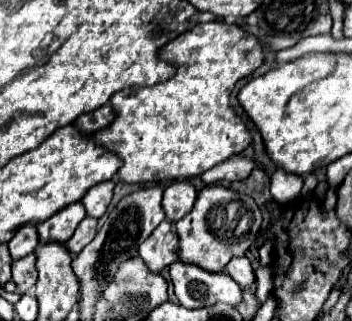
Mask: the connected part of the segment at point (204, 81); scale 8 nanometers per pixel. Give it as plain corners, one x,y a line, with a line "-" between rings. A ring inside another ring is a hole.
220,20
204,24
200,22
188,34
180,34
176,40
166,44
160,54
164,60
176,64
176,76
170,82
162,82
152,88
128,88
116,92
112,96
116,122
98,134
92,134
100,146
122,158
124,166
118,170
118,178
126,184
194,178
230,156
244,152
252,142
252,134
248,132
246,124
230,106
230,94
238,80
250,76
264,64
264,48
256,36
250,36
240,26
230,26

